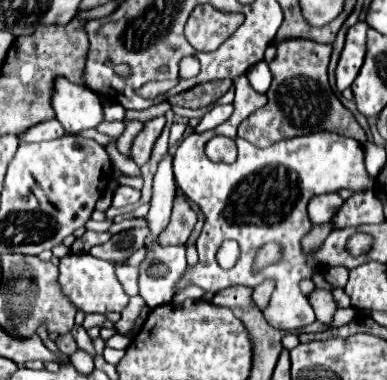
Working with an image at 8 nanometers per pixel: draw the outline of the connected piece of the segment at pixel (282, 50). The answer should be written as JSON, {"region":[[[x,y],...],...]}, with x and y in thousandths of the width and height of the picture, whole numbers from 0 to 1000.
{"region":[[[744,103],[718,118],[708,161],[693,171],[703,192],[703,224],[687,239],[693,271],[651,297],[625,329],[615,334],[615,355],[661,387],[693,387],[724,366],[796,355],[832,339],[863,345],[873,355],[910,361],[930,376],[946,371],[946,350],[930,334],[920,308],[879,271],[879,261],[858,245],[848,224],[848,161],[853,161],[858,124],[827,118],[796,103]]]}

